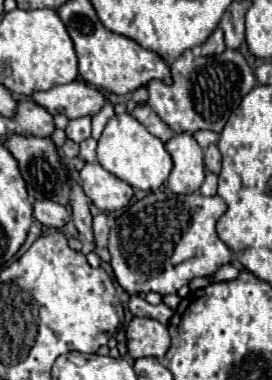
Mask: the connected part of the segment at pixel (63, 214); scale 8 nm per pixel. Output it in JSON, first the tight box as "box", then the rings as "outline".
{"box":[33,200,71,228],"outline":[[[41,200],[41,202],[35,202],[35,212],[33,216],[43,224],[43,226],[49,226],[49,228],[63,228],[69,220],[71,220],[71,214],[67,212],[65,206],[59,206],[51,200]]]}

